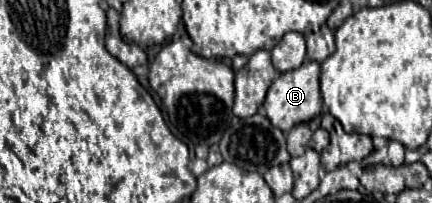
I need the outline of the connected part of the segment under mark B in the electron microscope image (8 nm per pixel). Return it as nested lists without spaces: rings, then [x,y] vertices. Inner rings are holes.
[[[305,61],[301,67],[281,73],[269,87],[263,107],[265,107],[267,119],[275,127],[279,127],[283,133],[287,133],[289,129],[293,129],[299,123],[309,123],[313,117],[321,115],[323,99],[321,99],[321,91],[319,91],[319,63]]]

